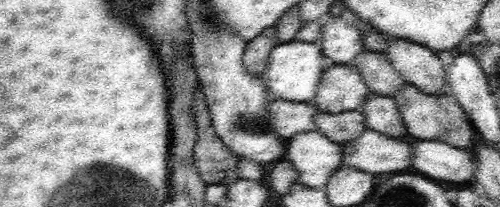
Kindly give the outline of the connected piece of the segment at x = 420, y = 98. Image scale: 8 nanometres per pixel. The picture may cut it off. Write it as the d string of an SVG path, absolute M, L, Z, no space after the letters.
M405 84L405 88L401 88L399 92L393 94L393 98L397 100L399 112L403 116L407 134L419 138L419 140L439 140L439 142L447 142L455 148L465 148L471 150L471 146L475 142L481 142L477 138L475 132L475 124L469 120L467 112L463 110L463 106L455 100L453 94L441 94L441 96L429 96L425 92L421 92L417 86L413 84Z

